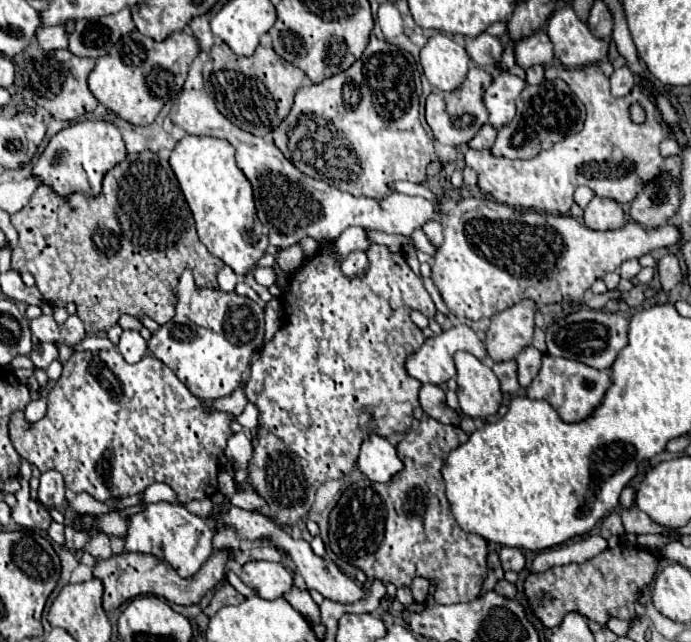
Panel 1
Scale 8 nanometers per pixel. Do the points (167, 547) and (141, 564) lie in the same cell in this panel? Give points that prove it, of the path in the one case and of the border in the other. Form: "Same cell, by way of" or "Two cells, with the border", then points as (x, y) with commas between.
Two cells, with the border (121, 554), (138, 553), (152, 555), (157, 559), (166, 561), (175, 569), (177, 575), (187, 578), (193, 577), (209, 560), (214, 551)

